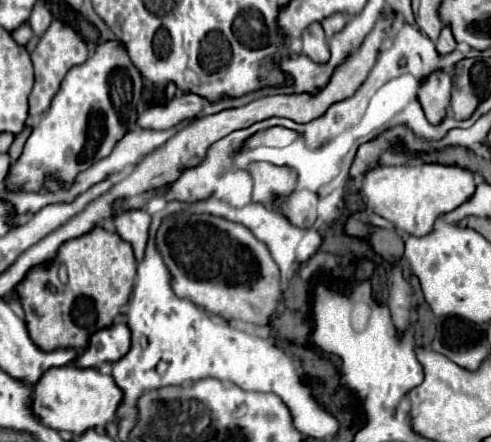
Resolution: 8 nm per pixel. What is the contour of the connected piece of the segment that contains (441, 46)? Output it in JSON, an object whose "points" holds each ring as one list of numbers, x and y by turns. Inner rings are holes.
{"points":[[444,26,444,28,442,28,442,34,440,34,440,38,436,40,436,46,438,46,438,52,440,52,440,54,448,54,448,52,452,52,452,50,456,48,456,40,454,40,454,36,452,36,450,26]]}

